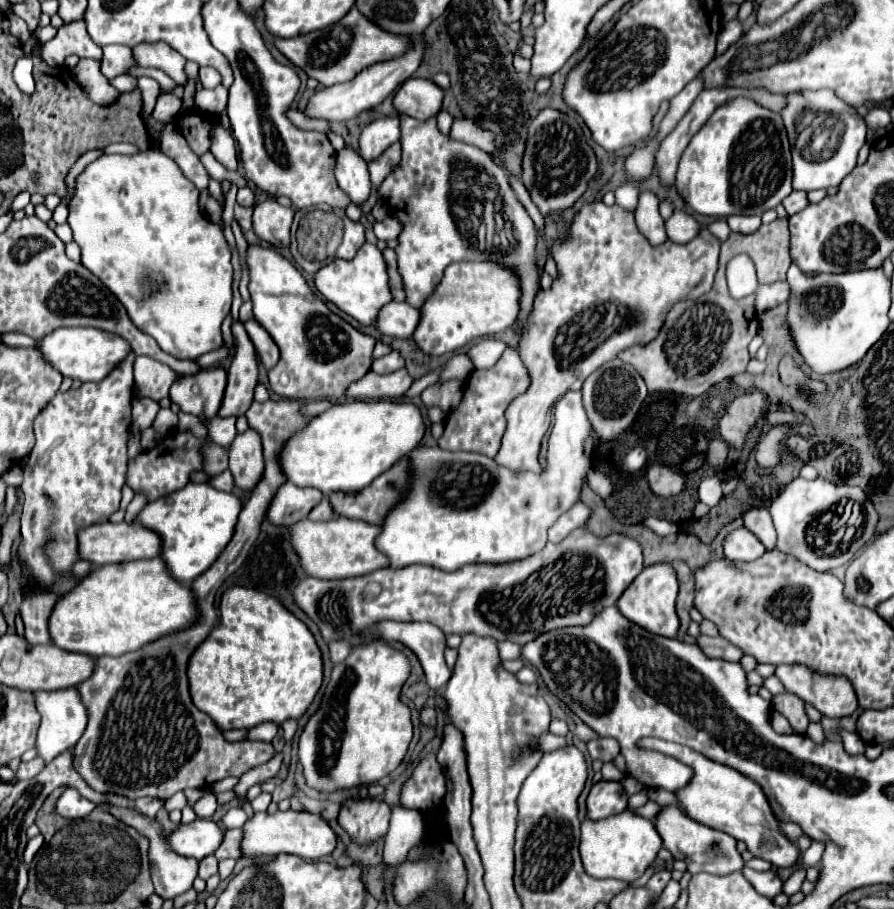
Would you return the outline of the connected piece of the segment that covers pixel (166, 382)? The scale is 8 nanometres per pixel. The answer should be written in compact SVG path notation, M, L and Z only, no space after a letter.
M136 357L134 361L134 393L138 397L150 397L160 401L168 395L170 385L174 383L174 371L166 365L154 361L152 357Z

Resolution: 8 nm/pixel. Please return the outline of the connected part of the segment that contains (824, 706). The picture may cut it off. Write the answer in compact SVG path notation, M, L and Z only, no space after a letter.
M778 665L776 669L776 677L784 683L784 687L798 695L802 701L812 703L822 715L828 715L832 719L840 719L846 715L852 715L858 707L856 701L856 693L852 689L852 683L844 677L824 677L822 673L816 673L804 665Z

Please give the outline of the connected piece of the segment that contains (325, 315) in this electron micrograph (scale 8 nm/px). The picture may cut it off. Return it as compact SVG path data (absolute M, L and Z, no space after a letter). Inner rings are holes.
M248 245L246 267L250 273L250 295L254 303L254 319L270 333L280 347L280 361L270 369L270 389L288 399L332 399L342 397L346 387L368 373L376 339L360 333L350 323L332 313L326 303L308 287L302 273L280 253L262 245Z

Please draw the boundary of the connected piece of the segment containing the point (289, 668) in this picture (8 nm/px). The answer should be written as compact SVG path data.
M230 587L222 595L218 627L212 629L190 657L190 695L194 705L208 713L220 729L250 729L266 721L282 725L288 719L300 719L310 709L324 679L322 669L322 651L316 639L294 613L272 595L246 587Z

